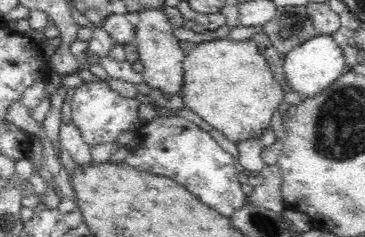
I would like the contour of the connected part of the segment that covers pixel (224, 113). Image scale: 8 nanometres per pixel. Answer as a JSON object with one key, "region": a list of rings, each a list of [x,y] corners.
{"region":[[[216,39],[193,45],[185,54],[183,61],[184,81],[180,95],[185,107],[197,113],[206,123],[222,133],[238,145],[241,141],[252,136],[261,137],[263,131],[270,127],[272,113],[276,108],[283,108],[285,90],[276,81],[272,70],[268,67],[261,50],[251,39],[232,41],[232,39]]]}

